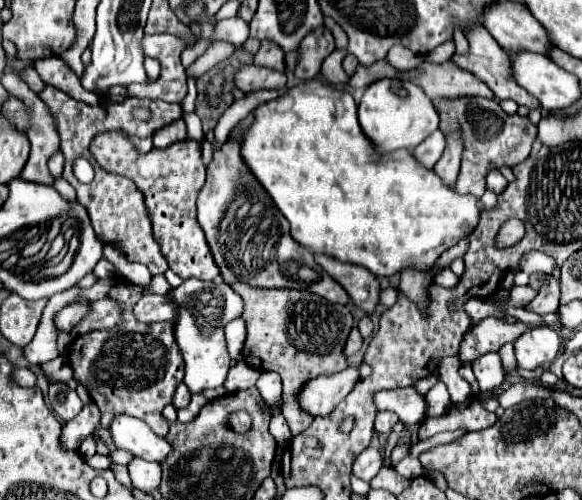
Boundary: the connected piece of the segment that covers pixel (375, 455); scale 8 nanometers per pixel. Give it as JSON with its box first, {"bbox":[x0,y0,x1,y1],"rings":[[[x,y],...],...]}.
{"bbox":[353,448,383,480],"rings":[[[377,448],[363,450],[353,462],[353,474],[361,480],[373,480],[383,466],[383,456]]]}

